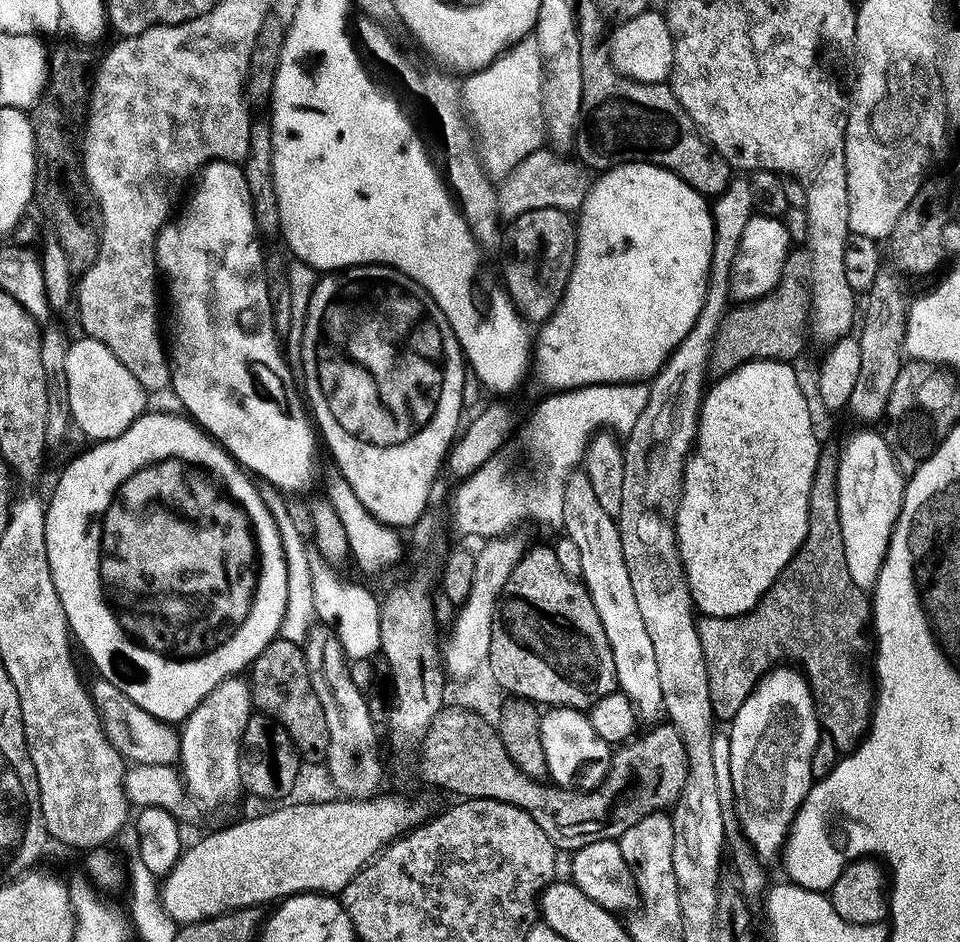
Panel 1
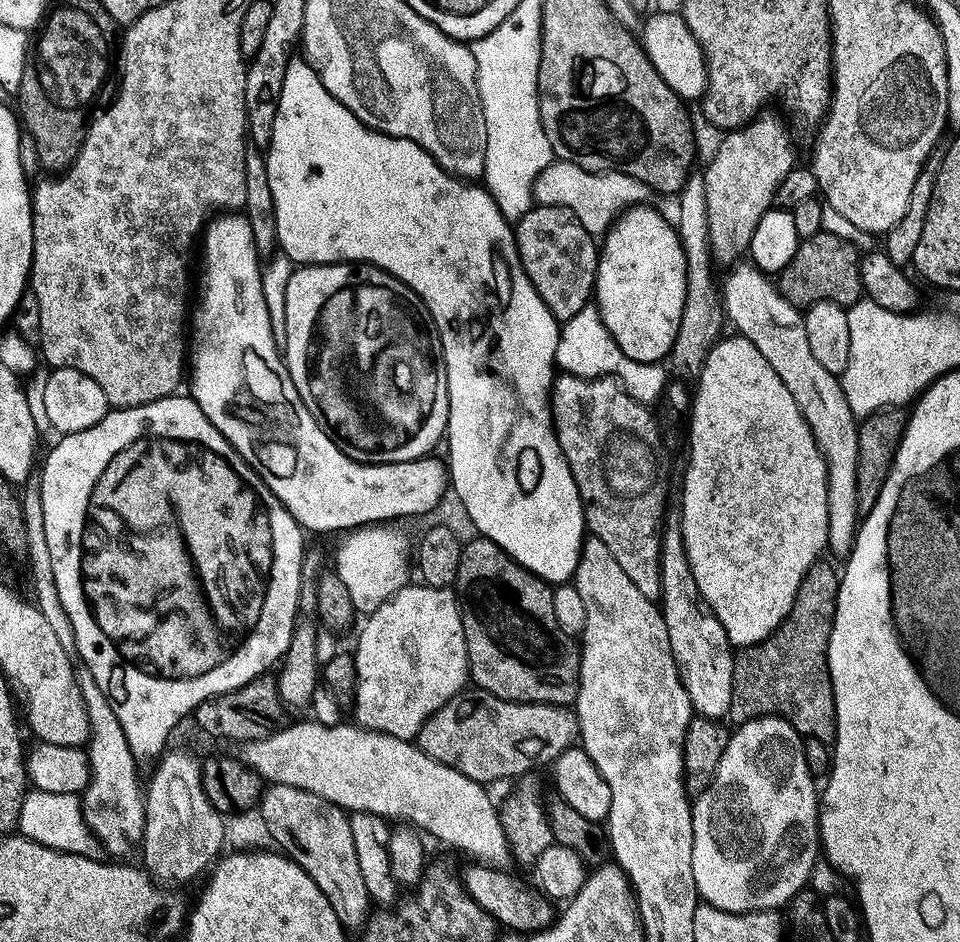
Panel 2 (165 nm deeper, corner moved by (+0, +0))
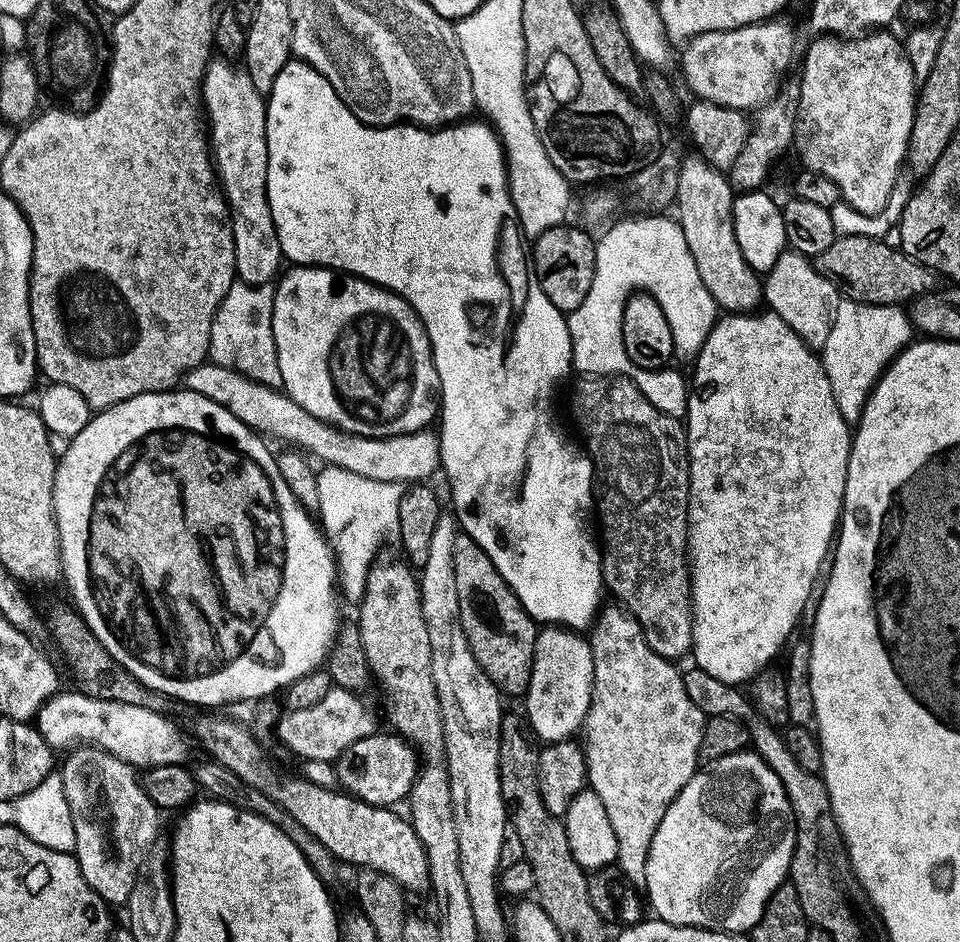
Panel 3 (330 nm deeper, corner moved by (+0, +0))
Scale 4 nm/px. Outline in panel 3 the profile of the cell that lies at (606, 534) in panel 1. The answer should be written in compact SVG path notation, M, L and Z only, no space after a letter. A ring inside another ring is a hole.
M605 607L590 628L594 682L592 705L582 729L583 749L588 762L588 784L591 791L602 798L602 806L606 806L606 814L610 814L610 826L614 826L614 838L618 838L619 871L632 884L640 886L644 883L648 851L658 822L662 822L682 786L686 786L698 771L706 717L694 702L690 702L681 669L650 650L639 622L623 607L616 607Z

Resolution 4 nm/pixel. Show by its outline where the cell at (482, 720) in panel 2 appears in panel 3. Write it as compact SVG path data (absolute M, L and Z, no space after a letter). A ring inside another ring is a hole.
M377 730L371 736L364 736L358 742L354 742L354 746L350 746L334 762L337 780L335 783L348 795L379 808L396 806L399 800L400 803L407 801L418 771L417 749L403 736L388 732Z

